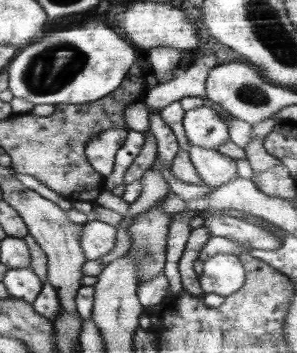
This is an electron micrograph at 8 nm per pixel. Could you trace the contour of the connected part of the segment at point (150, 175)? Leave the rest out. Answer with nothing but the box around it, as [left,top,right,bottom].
[124,166,170,218]

